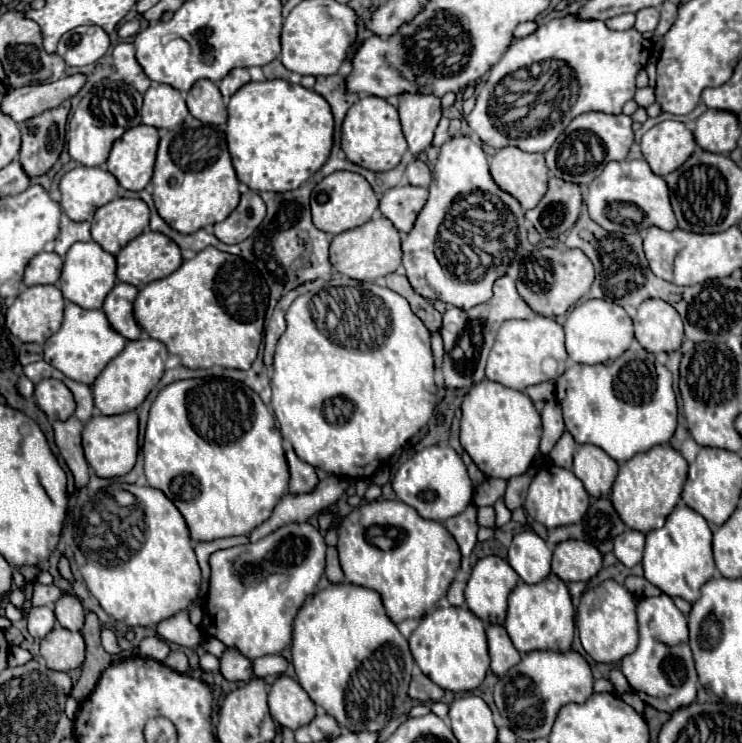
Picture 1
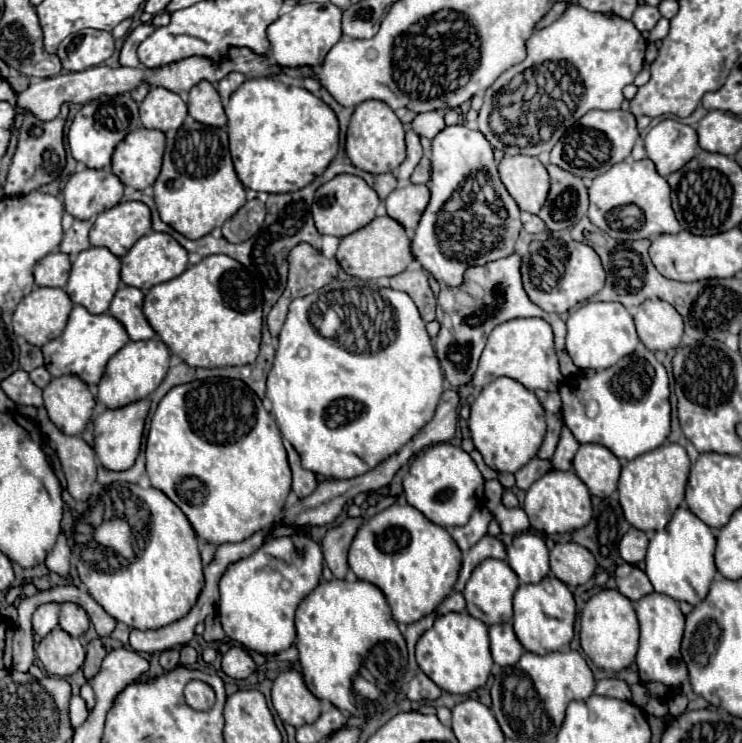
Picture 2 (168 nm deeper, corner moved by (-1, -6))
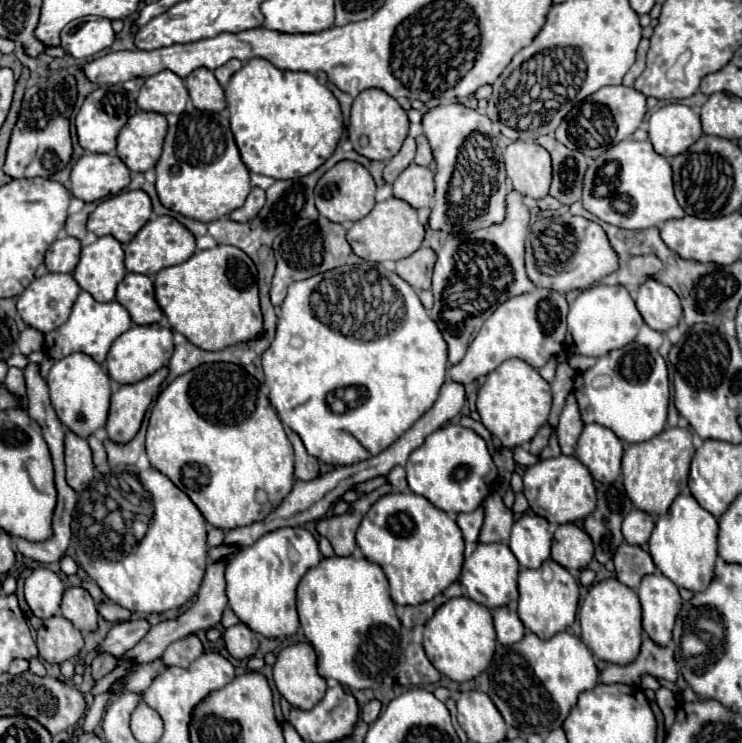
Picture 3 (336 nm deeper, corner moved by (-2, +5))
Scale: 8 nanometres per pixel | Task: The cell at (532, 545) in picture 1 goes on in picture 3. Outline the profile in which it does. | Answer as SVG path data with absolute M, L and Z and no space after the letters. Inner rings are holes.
M525 514L513 524L509 548L521 568L539 568L551 556L551 532L547 520Z

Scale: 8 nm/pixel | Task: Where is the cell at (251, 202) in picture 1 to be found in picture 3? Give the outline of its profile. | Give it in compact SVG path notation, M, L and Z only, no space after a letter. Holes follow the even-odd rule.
M253 188L253 190L249 192L245 204L243 204L241 208L233 210L233 212L229 214L229 218L235 220L235 222L249 222L251 218L255 218L255 216L259 214L259 210L263 208L263 204L265 204L265 192L263 192L261 188Z

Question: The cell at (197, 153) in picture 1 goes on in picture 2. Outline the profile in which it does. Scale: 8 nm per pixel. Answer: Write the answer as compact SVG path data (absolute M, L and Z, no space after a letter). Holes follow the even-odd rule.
M188 117L184 125L178 131L166 133L166 153L164 153L164 165L162 171L154 183L154 201L160 213L160 219L174 227L178 233L186 235L188 239L200 239L208 235L212 229L222 227L224 221L228 221L244 203L246 203L246 189L240 183L230 151L228 151L228 133L226 127L210 127L194 121Z

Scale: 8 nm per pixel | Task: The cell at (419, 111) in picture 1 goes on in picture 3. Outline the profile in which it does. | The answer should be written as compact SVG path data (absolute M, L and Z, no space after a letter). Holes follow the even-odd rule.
M405 138L405 142L403 142L403 146L401 146L401 150L389 160L389 164L385 166L385 172L383 172L383 178L385 178L385 182L387 184L391 184L411 162L413 162L413 158L415 158L415 138Z

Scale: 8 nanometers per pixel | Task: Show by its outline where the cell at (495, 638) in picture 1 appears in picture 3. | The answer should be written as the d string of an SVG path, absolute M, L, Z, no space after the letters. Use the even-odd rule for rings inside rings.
M495 608L493 612L493 622L495 622L495 632L499 644L515 644L525 636L525 628L517 616L515 610L511 608Z

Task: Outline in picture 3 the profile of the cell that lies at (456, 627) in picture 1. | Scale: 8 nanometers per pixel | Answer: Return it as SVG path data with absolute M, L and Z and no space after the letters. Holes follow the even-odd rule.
M467 596L451 598L435 610L433 618L425 624L423 648L431 664L455 682L467 682L485 672L495 652L495 630L491 612L481 604L475 604Z

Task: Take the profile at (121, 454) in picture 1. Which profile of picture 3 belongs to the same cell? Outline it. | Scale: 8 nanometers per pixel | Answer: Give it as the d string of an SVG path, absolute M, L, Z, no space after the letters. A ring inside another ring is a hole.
M161 368L159 372L147 376L141 382L119 386L119 390L111 394L111 408L105 424L111 442L121 446L131 442L131 438L139 432L143 416L153 396L159 392L159 386L165 380L165 376L167 368Z

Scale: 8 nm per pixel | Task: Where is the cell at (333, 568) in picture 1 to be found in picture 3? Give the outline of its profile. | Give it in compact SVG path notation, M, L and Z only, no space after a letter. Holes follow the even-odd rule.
M385 482L381 488L373 490L371 494L365 494L363 498L355 500L351 504L351 508L341 514L341 516L331 516L331 518L323 518L317 522L317 532L325 538L329 538L333 550L337 556L351 556L353 550L357 548L355 544L355 530L361 522L361 518L365 516L365 512L385 494L389 494L393 488L389 482Z

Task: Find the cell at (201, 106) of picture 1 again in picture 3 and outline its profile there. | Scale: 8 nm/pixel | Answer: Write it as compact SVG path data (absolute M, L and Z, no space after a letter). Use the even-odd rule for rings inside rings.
M197 68L191 76L187 76L187 90L193 106L199 110L221 112L227 106L223 88L219 86L215 74L207 68Z

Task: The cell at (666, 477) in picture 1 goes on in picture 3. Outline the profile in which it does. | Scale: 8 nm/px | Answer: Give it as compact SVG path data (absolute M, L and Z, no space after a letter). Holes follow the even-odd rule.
M667 428L659 436L629 444L623 454L623 486L637 510L653 516L661 516L669 510L675 496L687 486L689 464L695 454L691 444L691 432L687 428Z

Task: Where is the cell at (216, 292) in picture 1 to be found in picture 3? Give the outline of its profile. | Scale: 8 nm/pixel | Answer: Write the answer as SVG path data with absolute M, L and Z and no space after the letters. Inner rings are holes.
M215 246L211 250L195 252L187 262L163 268L155 276L155 300L167 316L171 328L181 332L191 344L203 350L223 350L237 342L255 340L263 329L263 316L257 290L257 268L253 260L235 246Z

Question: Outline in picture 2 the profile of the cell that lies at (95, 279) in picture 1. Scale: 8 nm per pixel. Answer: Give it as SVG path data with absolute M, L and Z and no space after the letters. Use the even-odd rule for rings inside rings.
M90 247L86 251L82 251L76 261L72 263L72 271L70 271L70 279L64 287L64 291L70 295L70 299L76 305L86 307L90 313L106 313L110 307L110 301L114 297L114 293L120 287L120 259L116 255L112 255L106 247Z

